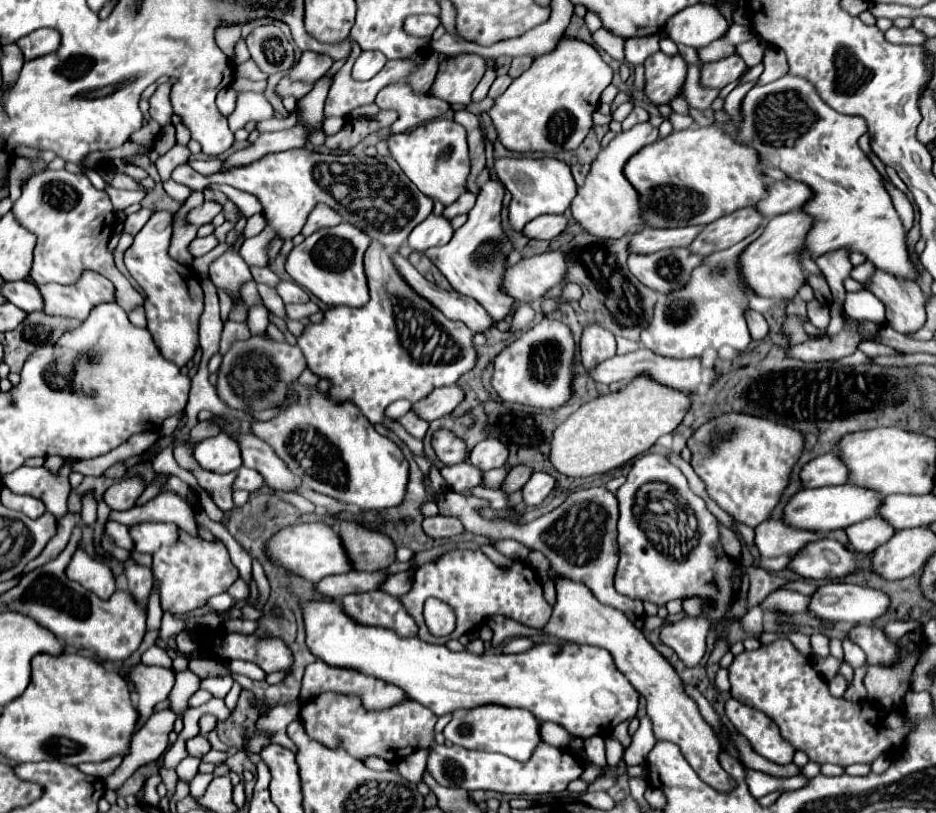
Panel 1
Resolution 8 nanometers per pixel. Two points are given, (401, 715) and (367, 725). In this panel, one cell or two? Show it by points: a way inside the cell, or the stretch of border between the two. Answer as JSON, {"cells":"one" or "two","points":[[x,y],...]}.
{"cells":"one","points":[[378,727]]}

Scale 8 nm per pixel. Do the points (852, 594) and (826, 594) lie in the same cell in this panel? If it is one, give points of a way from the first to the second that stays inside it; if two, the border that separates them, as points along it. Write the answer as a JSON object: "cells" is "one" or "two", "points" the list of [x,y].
{"cells":"one","points":[[840,589]]}

